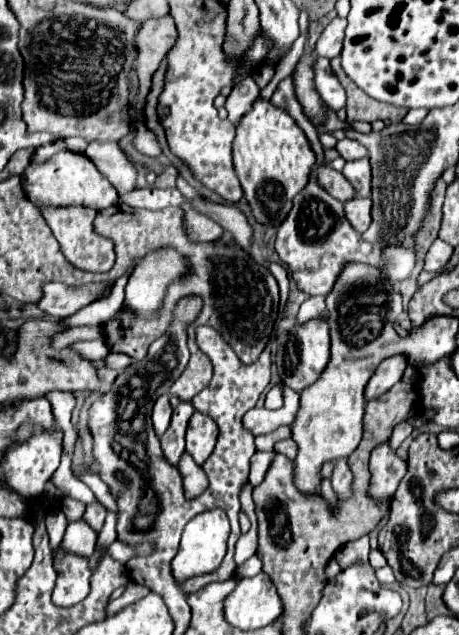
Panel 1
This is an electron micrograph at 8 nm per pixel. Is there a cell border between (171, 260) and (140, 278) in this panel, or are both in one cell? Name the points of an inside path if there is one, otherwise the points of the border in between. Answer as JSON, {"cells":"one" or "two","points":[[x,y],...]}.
{"cells":"one","points":[[155,272]]}

